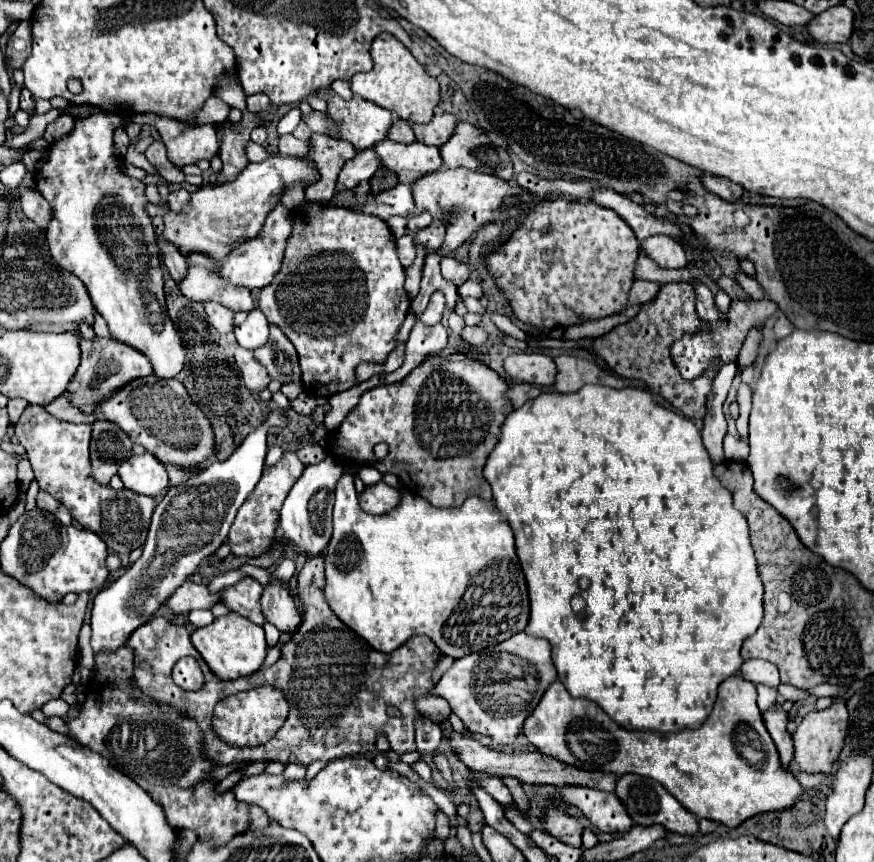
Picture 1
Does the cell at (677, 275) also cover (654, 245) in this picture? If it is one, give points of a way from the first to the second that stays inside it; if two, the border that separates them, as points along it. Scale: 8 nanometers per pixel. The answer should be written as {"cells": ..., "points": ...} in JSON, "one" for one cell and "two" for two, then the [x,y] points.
{"cells":"two","points":[[640,250],[645,252],[645,254],[649,258],[651,258],[653,262],[656,262],[659,266],[661,266],[661,268],[686,268]]}

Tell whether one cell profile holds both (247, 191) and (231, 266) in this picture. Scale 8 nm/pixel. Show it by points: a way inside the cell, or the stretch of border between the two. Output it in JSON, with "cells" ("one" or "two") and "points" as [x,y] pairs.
{"cells":"two","points":[[217,263],[225,259],[238,243],[256,238],[260,231],[262,231],[267,216],[277,204],[281,203]]}

